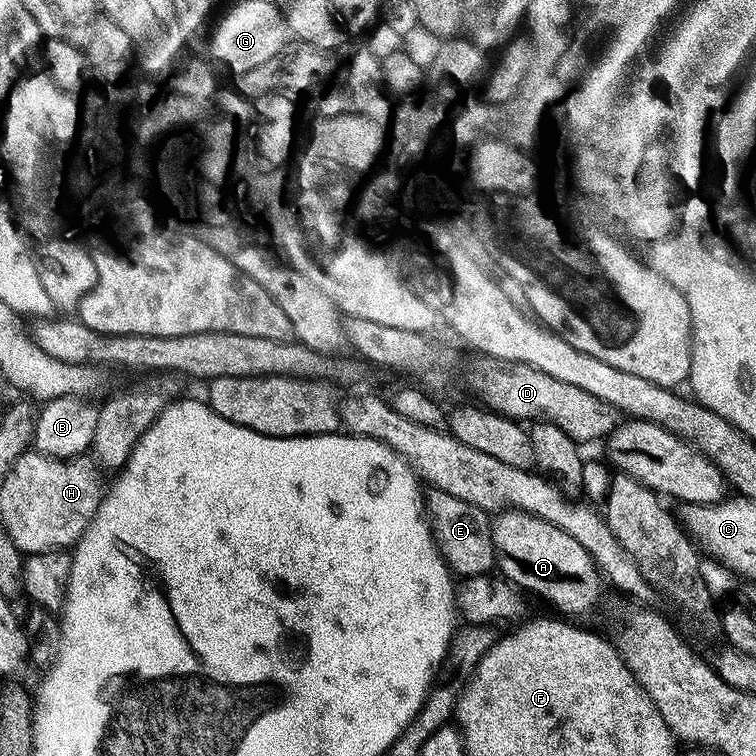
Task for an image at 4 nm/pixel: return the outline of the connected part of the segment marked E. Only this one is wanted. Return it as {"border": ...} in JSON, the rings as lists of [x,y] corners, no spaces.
{"border":[[[429,487],[422,499],[424,519],[428,521],[428,529],[432,532],[436,549],[440,551],[449,571],[460,578],[487,575],[496,564],[489,515],[481,508],[455,498],[454,494],[446,494],[446,490]]]}

